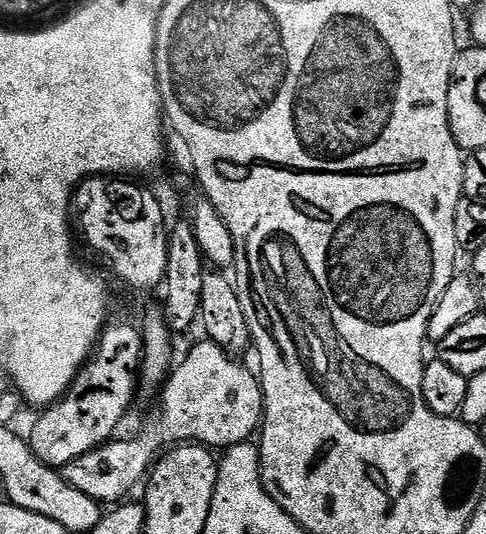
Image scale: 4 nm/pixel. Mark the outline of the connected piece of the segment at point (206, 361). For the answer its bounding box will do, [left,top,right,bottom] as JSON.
[63,339,263,503]

